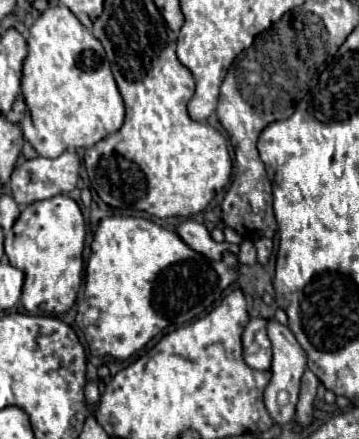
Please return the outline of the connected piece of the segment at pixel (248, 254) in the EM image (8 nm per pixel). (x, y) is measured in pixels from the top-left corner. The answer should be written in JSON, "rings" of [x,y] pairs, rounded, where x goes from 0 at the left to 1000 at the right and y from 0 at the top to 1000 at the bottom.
{"rings":[[[677,547],[677,551],[666,556],[666,579],[660,579],[660,588],[666,588],[671,601],[710,601],[710,597],[716,597],[716,574],[710,574],[705,551]]]}

